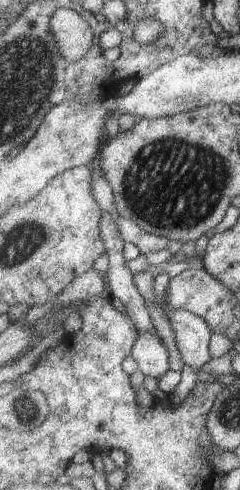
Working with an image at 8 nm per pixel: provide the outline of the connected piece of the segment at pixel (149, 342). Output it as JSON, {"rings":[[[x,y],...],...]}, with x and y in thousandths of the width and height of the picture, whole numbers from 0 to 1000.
{"rings":[[[588,678],[550,714],[550,731],[604,767],[663,776],[713,755],[704,716],[650,682]]]}

